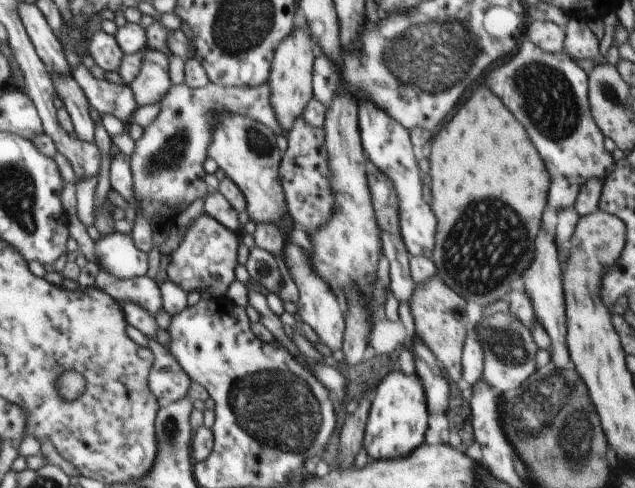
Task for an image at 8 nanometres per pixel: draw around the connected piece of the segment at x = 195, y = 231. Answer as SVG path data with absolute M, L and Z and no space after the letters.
M208 214L201 215L188 229L180 247L170 255L167 277L187 294L192 291L209 291L212 297L226 296L232 282L236 281L234 269L238 263L238 245L241 233L230 231Z

